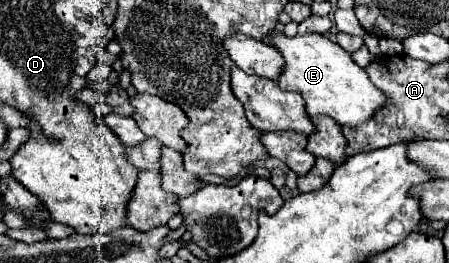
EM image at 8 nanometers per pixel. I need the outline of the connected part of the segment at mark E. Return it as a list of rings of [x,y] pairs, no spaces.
[[[273,30],[269,34],[271,46],[281,52],[285,60],[283,74],[277,78],[279,88],[299,92],[305,100],[309,116],[331,116],[339,124],[365,124],[373,112],[385,104],[385,96],[375,88],[367,72],[351,60],[351,54],[339,48],[337,42],[323,34],[295,34],[293,38]]]

